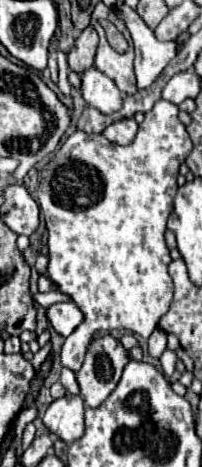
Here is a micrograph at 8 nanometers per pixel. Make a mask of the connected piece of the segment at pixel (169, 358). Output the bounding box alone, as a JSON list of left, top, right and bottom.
[160,349,176,377]

